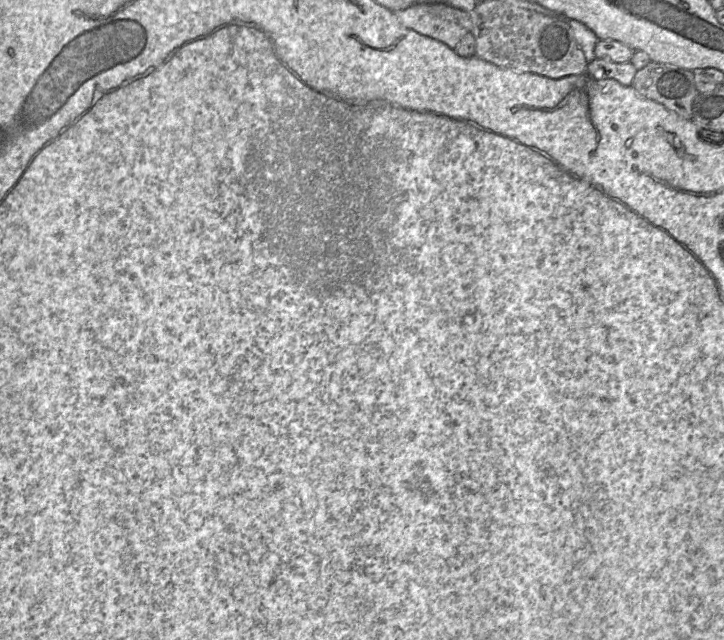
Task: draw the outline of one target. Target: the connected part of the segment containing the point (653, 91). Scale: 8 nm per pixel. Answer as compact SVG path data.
M651 61L637 70L631 86L643 97L662 104L681 118L692 118L698 91L691 70Z

